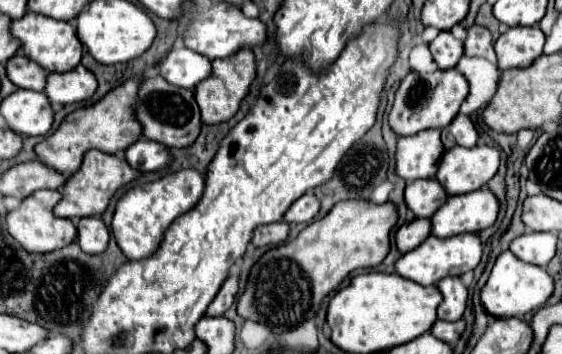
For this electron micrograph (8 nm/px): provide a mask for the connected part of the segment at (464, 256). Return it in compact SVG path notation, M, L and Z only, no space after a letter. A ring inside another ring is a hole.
M461 233L455 235L453 239L437 239L429 235L429 239L425 239L419 247L401 255L401 259L395 263L395 269L401 277L411 279L419 285L435 285L447 275L463 275L465 271L475 269L479 261L481 261L481 241L477 233Z

